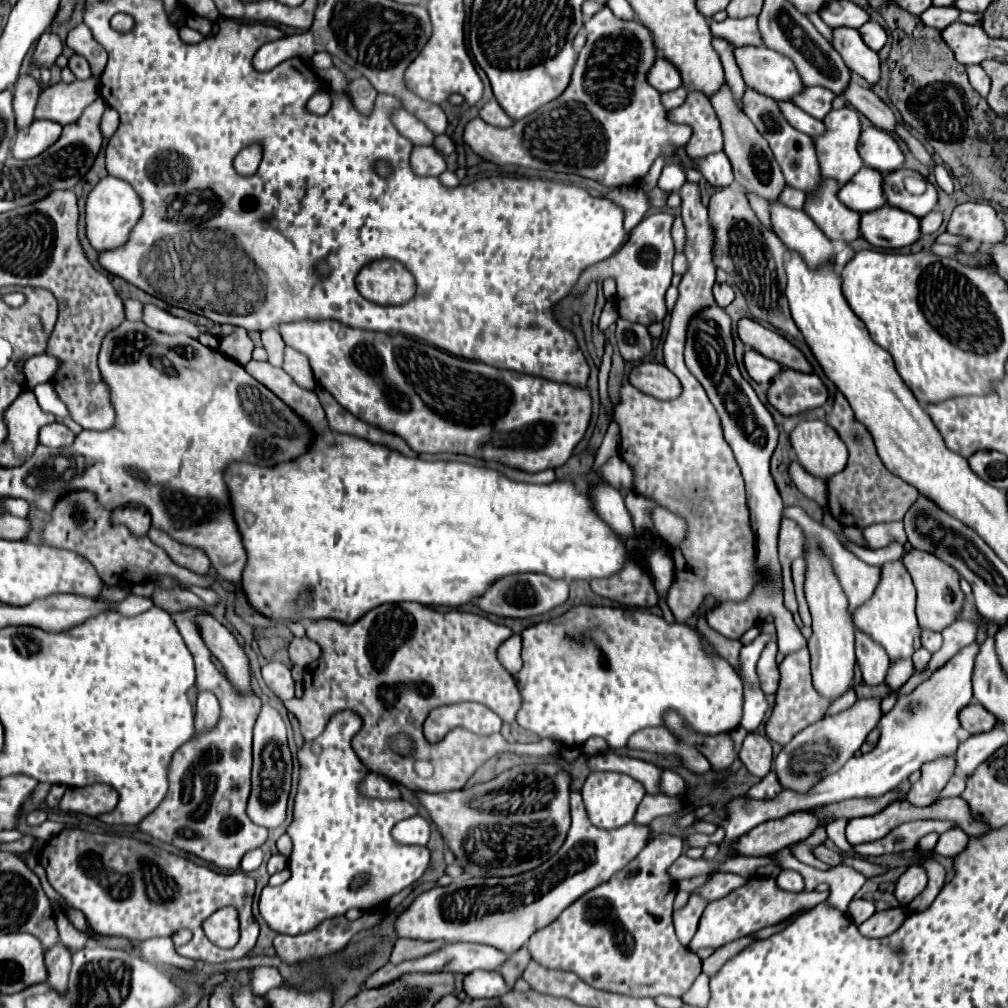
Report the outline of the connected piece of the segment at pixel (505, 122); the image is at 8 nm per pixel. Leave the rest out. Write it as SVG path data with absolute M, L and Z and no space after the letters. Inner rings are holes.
M488 101L482 109L480 109L480 117L496 127L510 127L514 121L504 113L504 109L498 105L498 101Z

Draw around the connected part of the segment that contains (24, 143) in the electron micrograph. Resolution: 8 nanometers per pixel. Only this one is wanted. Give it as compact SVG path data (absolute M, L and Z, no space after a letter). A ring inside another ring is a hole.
M34 119L30 127L22 129L16 135L12 155L16 159L32 159L44 153L50 145L54 145L62 135L62 125L56 121Z

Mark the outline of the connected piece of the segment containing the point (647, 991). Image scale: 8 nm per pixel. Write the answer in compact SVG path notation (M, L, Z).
M658 835L650 841L640 855L628 863L620 873L600 887L588 891L576 903L562 911L562 915L548 927L536 931L528 941L528 951L536 963L546 969L562 969L576 973L584 983L596 989L626 997L682 997L694 979L700 975L702 961L696 953L686 949L672 925L672 903L676 897L676 881L670 877L670 865L682 853L682 839L678 835Z

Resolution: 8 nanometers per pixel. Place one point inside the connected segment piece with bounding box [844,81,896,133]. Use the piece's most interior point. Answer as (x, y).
(868, 103)

